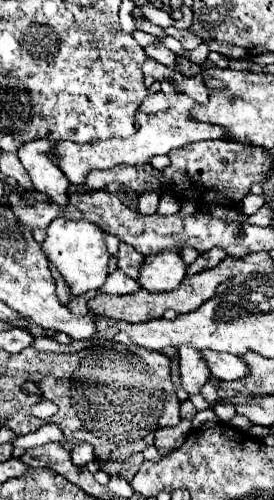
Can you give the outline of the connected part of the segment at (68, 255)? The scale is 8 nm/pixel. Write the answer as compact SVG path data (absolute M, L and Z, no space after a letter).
M66 217L54 219L46 229L42 251L66 281L70 295L84 295L88 291L96 291L108 277L106 269L110 253L104 243L104 233L90 221L70 221Z

